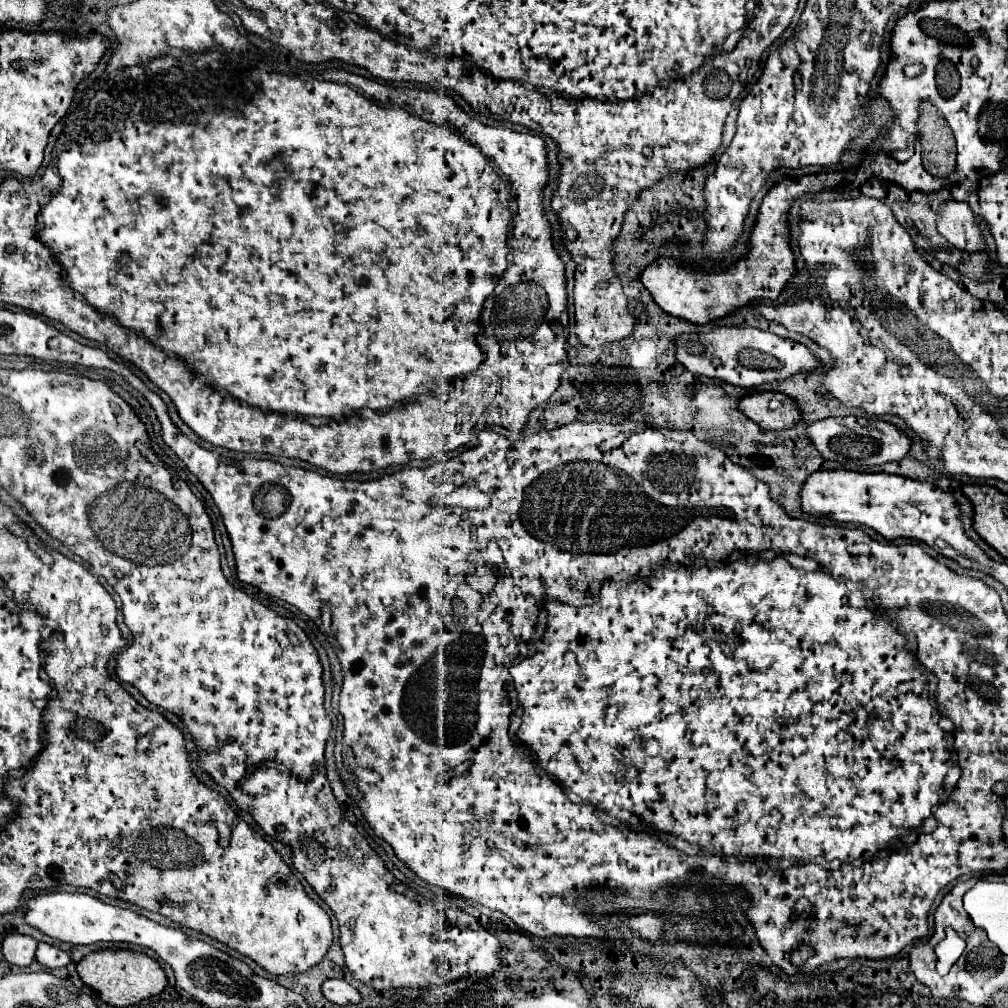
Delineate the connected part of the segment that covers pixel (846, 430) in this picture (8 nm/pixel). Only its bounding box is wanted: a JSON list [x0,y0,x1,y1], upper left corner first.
[807,416,911,468]

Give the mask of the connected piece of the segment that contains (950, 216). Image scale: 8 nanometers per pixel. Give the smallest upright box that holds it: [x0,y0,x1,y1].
[937,202,985,252]

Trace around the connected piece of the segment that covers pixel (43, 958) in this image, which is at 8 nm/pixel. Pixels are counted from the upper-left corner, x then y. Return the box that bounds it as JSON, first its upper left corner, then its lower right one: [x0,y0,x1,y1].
[37,942,71,968]

